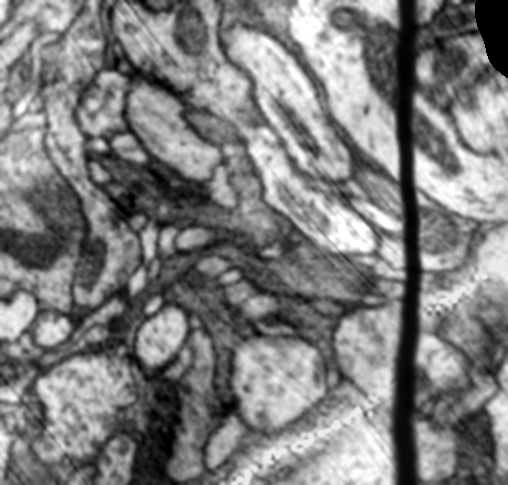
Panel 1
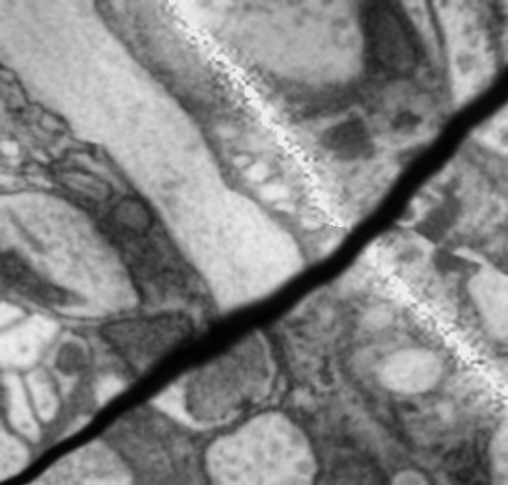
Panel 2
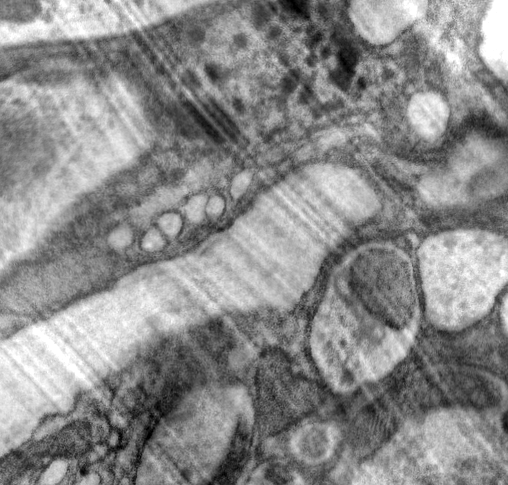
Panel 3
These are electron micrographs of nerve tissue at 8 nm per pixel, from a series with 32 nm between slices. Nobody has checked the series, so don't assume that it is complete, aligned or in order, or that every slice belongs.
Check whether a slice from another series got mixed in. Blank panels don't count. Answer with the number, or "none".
1

